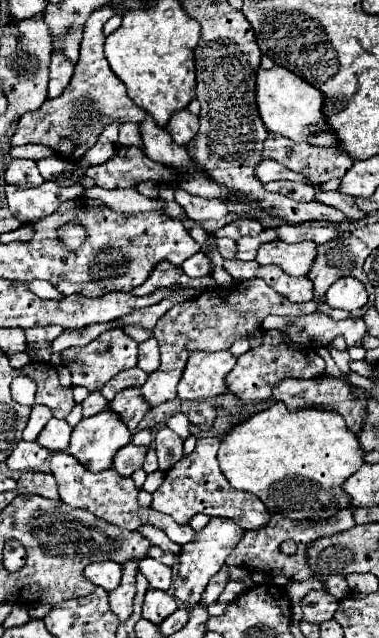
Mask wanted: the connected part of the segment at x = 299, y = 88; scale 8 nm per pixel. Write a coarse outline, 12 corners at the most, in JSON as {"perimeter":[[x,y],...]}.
{"perimeter":[[279,65],[259,67],[255,99],[267,131],[339,147],[323,95]]}

